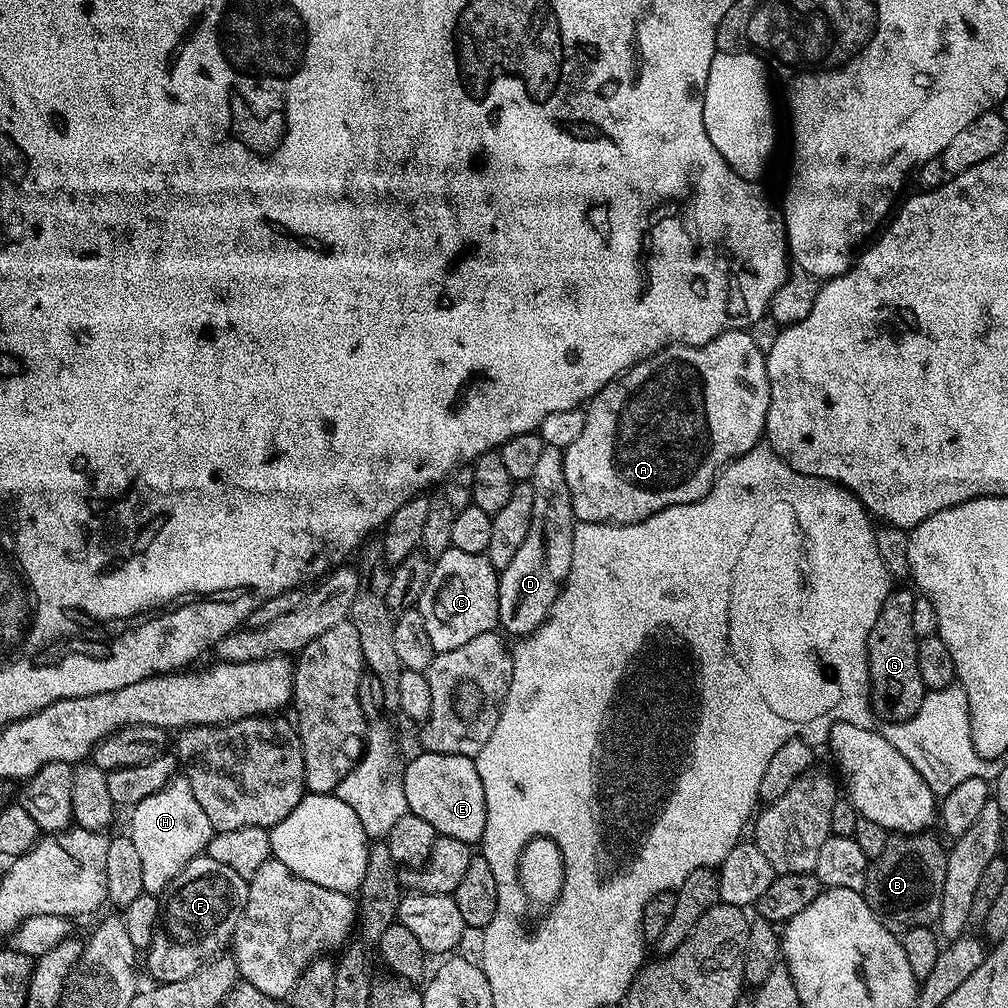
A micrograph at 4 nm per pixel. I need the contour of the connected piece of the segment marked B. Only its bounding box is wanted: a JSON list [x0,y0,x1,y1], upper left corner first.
[864,831,948,934]

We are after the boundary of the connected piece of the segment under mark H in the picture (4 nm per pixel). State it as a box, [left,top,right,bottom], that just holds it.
[130,774,214,894]

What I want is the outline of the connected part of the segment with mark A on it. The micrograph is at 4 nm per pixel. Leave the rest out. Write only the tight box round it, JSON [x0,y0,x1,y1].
[563,331,769,524]

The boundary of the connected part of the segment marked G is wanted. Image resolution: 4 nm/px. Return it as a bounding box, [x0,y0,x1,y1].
[868,587,926,722]

